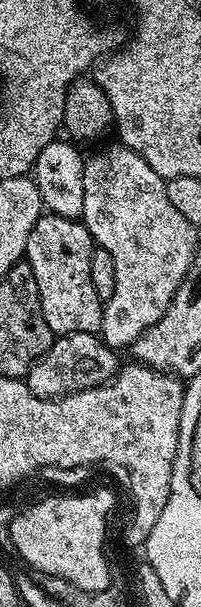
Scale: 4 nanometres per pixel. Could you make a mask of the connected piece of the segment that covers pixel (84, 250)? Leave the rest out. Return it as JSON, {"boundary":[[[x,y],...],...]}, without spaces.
{"boundary":[[[41,213],[28,237],[24,258],[32,269],[36,295],[40,298],[42,316],[53,335],[96,334],[102,324],[104,308],[90,280],[90,256],[94,243],[83,221],[57,214]]]}

